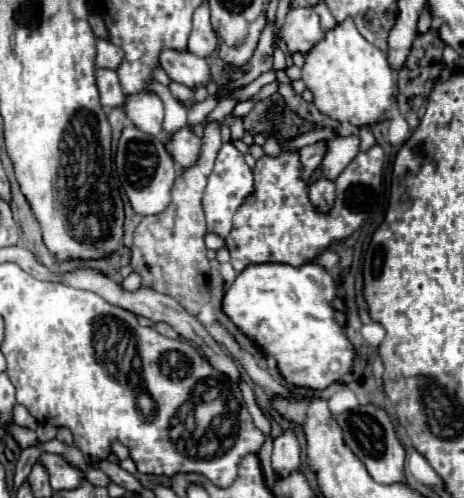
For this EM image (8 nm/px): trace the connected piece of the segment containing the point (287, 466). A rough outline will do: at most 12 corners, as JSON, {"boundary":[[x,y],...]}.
{"boundary":[[287,429],[275,437],[273,469],[287,475],[301,465],[301,445]]}

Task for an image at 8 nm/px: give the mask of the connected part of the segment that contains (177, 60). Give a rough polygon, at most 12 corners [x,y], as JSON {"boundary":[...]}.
{"boundary":[[163,49],[159,63],[177,83],[205,85],[207,61],[189,51]]}

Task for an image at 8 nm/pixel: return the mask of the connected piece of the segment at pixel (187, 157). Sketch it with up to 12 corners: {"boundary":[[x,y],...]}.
{"boundary":[[189,125],[167,137],[165,149],[177,165],[191,167],[199,137]]}

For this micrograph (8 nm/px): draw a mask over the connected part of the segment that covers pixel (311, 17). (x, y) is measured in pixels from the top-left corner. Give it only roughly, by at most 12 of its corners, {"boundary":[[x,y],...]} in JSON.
{"boundary":[[291,7],[279,37],[305,55],[323,37],[311,7]]}

